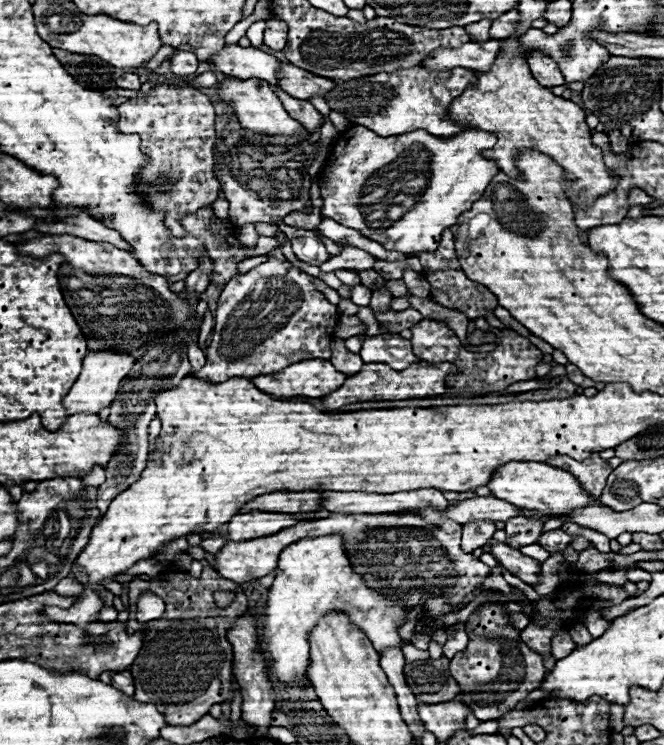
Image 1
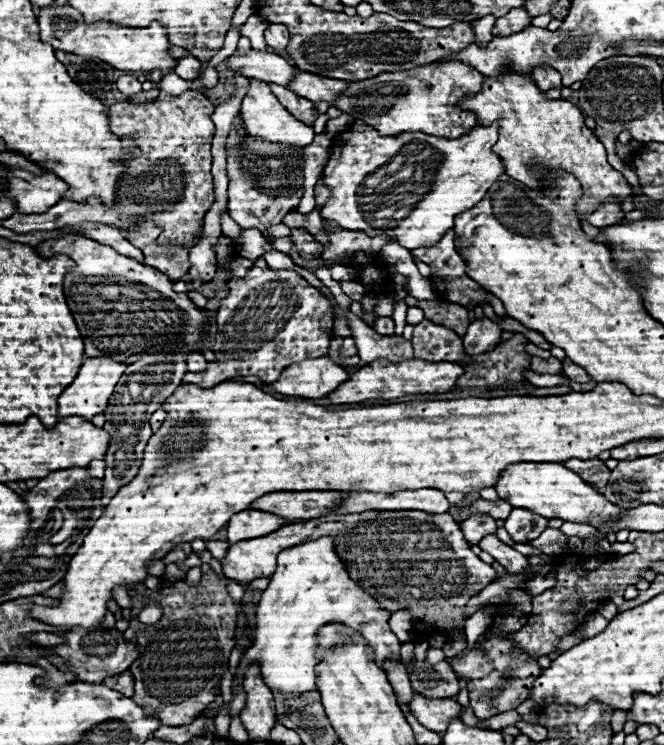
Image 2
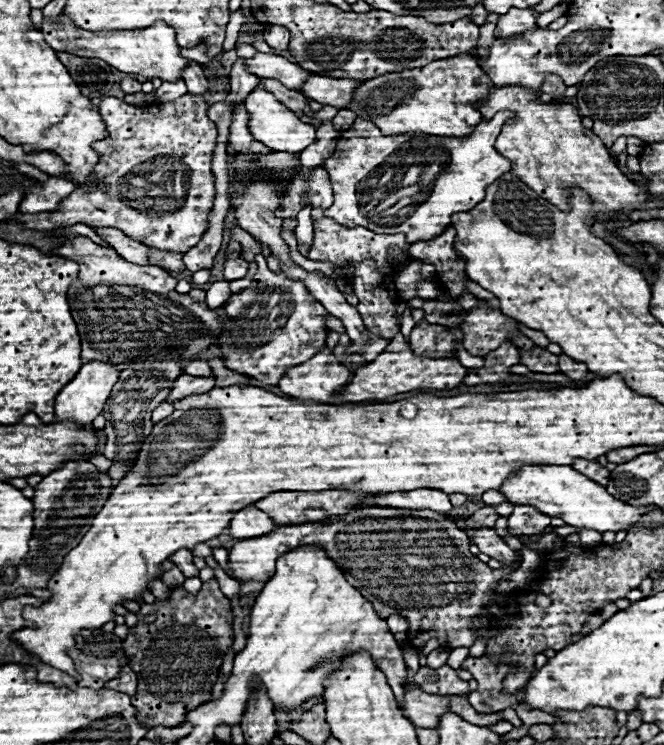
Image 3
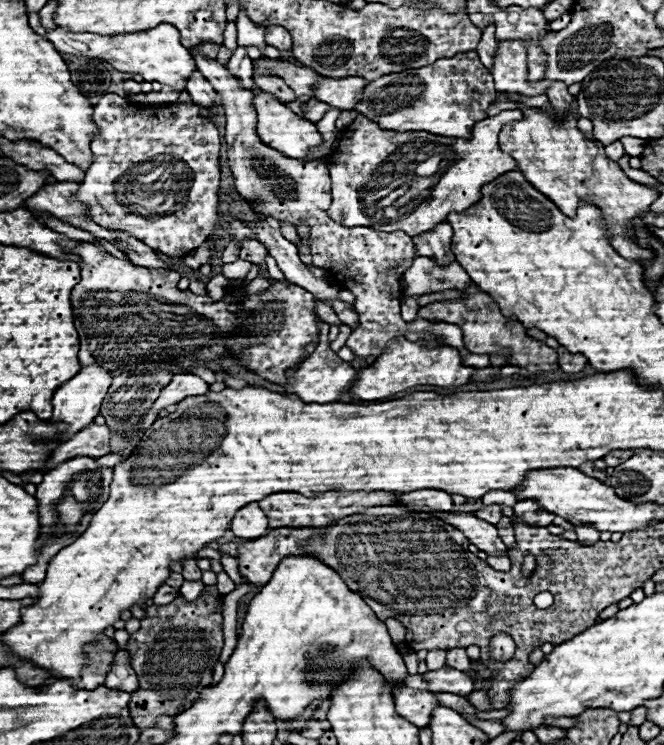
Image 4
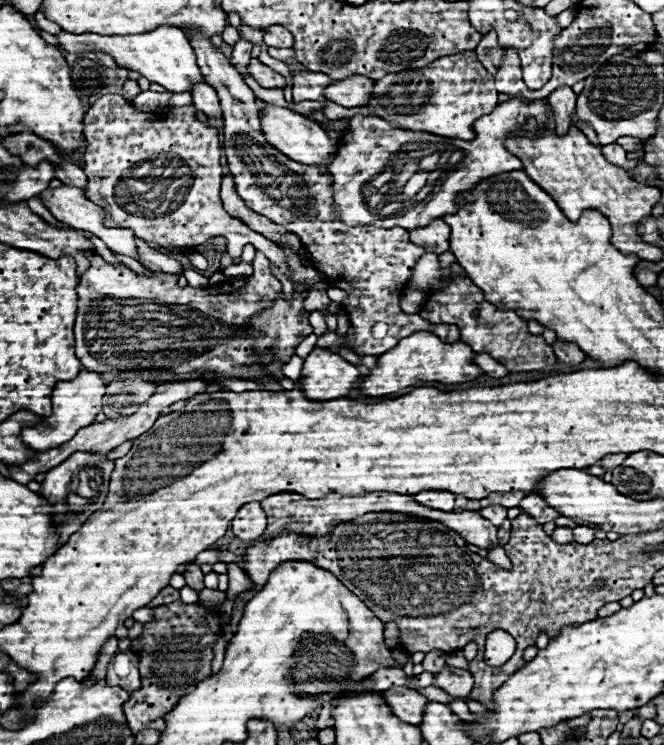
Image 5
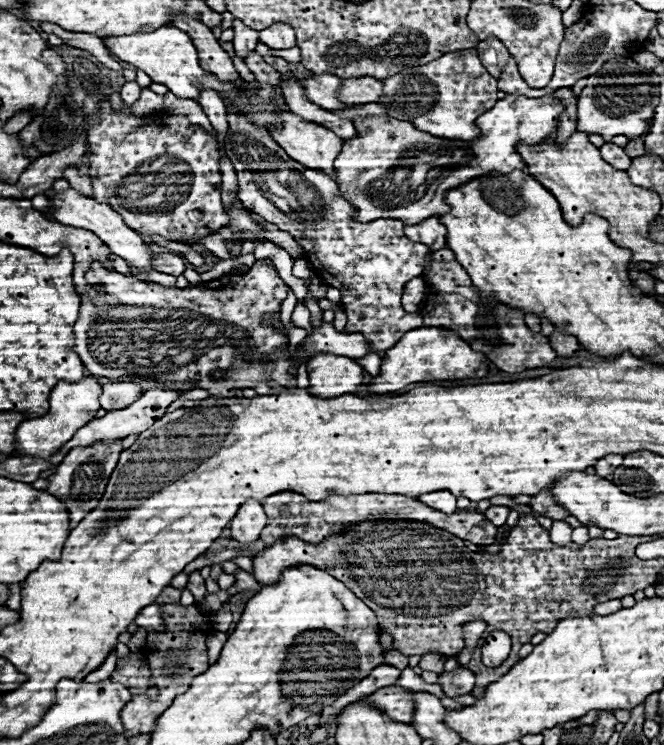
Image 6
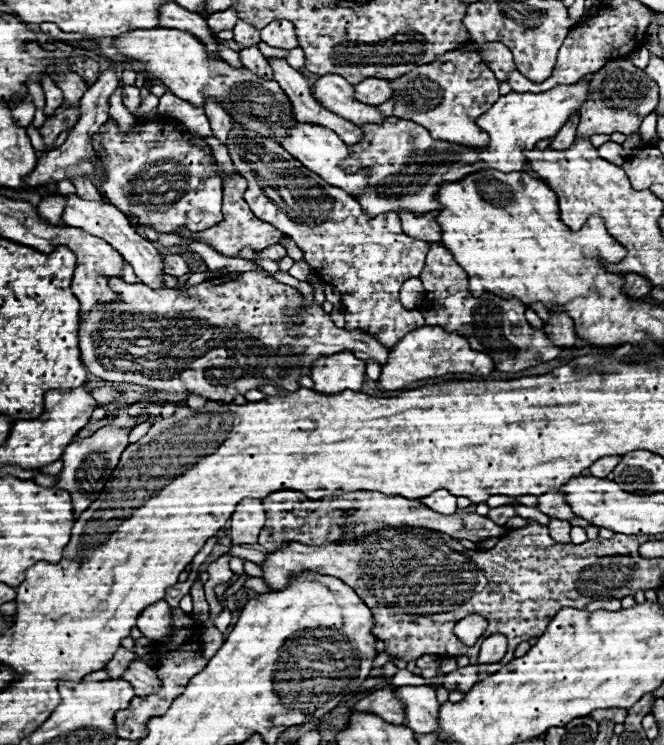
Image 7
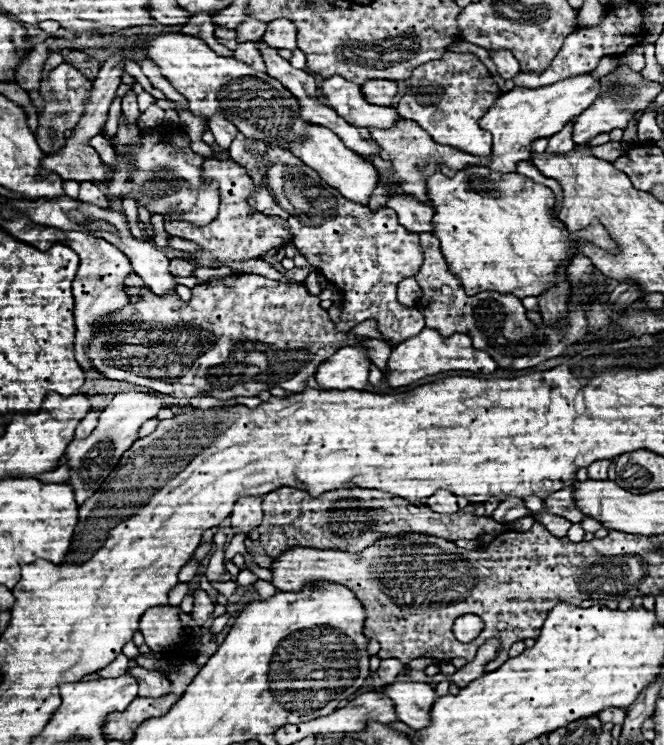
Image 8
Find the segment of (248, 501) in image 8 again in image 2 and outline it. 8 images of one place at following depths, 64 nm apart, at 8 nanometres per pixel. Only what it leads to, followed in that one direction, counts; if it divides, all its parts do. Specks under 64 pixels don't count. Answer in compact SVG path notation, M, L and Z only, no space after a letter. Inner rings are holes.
M244 510L232 516L228 522L228 542L240 542L248 538L260 538L270 532L276 532L278 528L290 524L288 520L280 520L280 516L272 516L270 512L260 510Z

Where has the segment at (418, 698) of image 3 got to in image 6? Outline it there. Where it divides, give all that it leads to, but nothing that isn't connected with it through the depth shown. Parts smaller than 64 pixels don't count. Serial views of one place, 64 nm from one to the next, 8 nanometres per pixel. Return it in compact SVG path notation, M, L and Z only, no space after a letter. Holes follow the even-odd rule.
M386 686L368 696L368 700L384 710L392 720L412 724L412 692L400 686Z

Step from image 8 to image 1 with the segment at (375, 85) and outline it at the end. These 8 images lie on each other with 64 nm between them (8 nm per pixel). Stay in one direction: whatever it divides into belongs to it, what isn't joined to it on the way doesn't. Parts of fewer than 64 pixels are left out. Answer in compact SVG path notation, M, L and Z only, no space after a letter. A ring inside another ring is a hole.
M294 64L280 66L280 90L290 94L292 98L308 100L310 96L324 96L334 88L334 80L320 80L320 76L312 76L312 72L304 72Z

